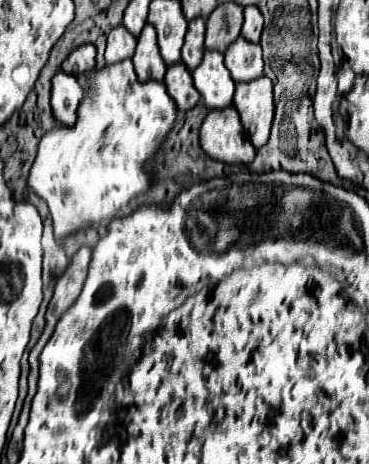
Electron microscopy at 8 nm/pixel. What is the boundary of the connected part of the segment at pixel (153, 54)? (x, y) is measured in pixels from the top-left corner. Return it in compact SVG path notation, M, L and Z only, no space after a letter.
M147 24L143 28L141 36L137 38L137 50L135 50L135 56L131 60L133 60L139 82L147 82L147 80L161 82L163 80L167 66L159 54L157 34L155 34L151 24Z

